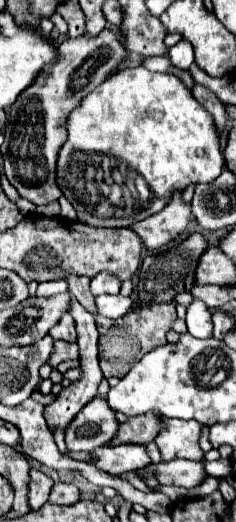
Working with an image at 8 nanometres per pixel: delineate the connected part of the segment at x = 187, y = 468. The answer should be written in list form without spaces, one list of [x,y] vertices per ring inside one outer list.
[[[192,460],[160,462],[160,464],[152,464],[150,468],[138,470],[138,474],[140,476],[154,474],[160,484],[172,484],[172,486],[184,486],[184,488],[196,488],[208,478],[204,460],[200,462],[192,462]]]

